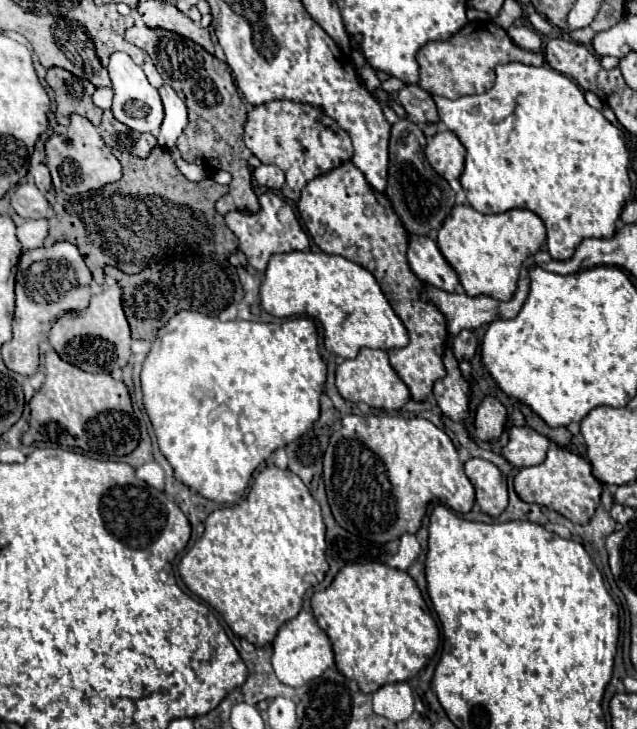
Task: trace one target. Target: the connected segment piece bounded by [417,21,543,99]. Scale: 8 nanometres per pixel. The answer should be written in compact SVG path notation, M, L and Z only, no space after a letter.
M477 21L467 23L459 33L455 33L445 43L427 43L419 53L417 61L421 67L419 87L431 95L441 95L447 99L459 99L465 95L481 95L493 87L495 67L501 63L519 61L525 65L543 65L541 53L531 53L519 49L493 21Z

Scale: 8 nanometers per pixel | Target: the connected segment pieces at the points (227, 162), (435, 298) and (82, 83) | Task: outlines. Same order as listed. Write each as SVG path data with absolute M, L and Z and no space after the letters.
M135 23L125 31L125 39L147 51L153 65L161 73L163 81L175 89L183 99L189 111L189 125L183 135L177 139L177 149L181 157L189 163L217 163L217 169L229 171L233 181L229 183L229 193L219 199L219 213L249 209L259 211L259 201L251 187L251 169L247 159L253 155L243 143L243 127L247 121L247 107L241 101L237 87L227 71L227 65L221 63L215 55L209 55L203 47L191 39L179 37L167 29L149 29L143 23Z
M527 273L521 275L517 291L515 291L513 299L509 299L509 301L499 301L499 299L485 297L485 295L479 295L479 297L457 295L457 293L447 293L443 289L437 289L433 285L425 285L425 301L433 301L433 305L437 305L437 309L441 309L441 313L445 313L447 327L449 327L451 335L457 335L463 329L477 329L481 325L487 325L489 321L495 321L497 317L505 317L505 319L515 317L519 313L523 301L525 301L525 297L527 297L527 293L529 293L529 277L527 277Z
M59 67L47 69L45 81L55 93L55 103L57 103L55 119L59 125L69 125L71 113L79 113L79 115L87 117L93 125L101 123L103 111L99 107L95 107L91 101L91 95L95 91L93 83L89 83L87 79L79 79Z

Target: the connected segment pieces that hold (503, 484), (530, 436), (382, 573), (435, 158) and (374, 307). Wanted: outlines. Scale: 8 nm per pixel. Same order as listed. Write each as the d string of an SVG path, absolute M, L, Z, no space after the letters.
M471 457L465 463L465 473L475 485L477 505L483 513L491 517L499 517L507 507L507 481L503 473L485 459Z
M511 427L509 441L503 447L503 457L517 469L539 465L549 449L549 439L531 427Z
M371 561L345 565L327 589L317 591L311 597L311 607L317 625L333 645L337 669L345 677L353 679L363 693L373 693L387 683L407 681L415 677L439 647L439 629L421 597L419 587L405 571L391 569L385 563Z
M439 131L435 137L429 139L425 147L425 157L431 167L447 181L459 179L463 173L465 147L451 131Z
M291 251L271 255L267 269L259 287L263 309L273 317L305 315L317 319L323 325L325 349L333 355L355 359L363 347L389 351L409 343L405 325L391 309L375 277L361 265L321 251Z

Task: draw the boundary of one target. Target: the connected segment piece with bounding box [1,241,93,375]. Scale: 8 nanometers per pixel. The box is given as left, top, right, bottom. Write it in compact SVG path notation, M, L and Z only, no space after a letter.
M61 241L53 247L39 247L25 251L19 259L17 283L15 283L15 315L13 315L13 339L1 347L3 363L7 369L19 375L33 375L39 367L39 343L47 339L53 319L63 311L81 311L89 305L89 285L93 277L87 269L81 253L73 243Z

